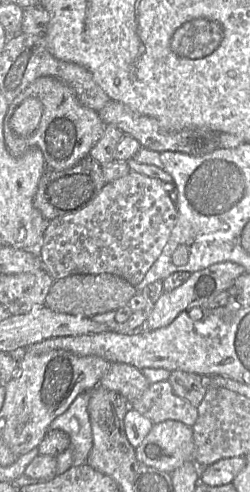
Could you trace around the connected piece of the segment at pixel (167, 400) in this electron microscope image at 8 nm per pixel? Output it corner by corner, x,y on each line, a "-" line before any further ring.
168,379
150,384
130,403
130,408
150,419
153,424
174,420
192,427
198,418
198,407
175,394

